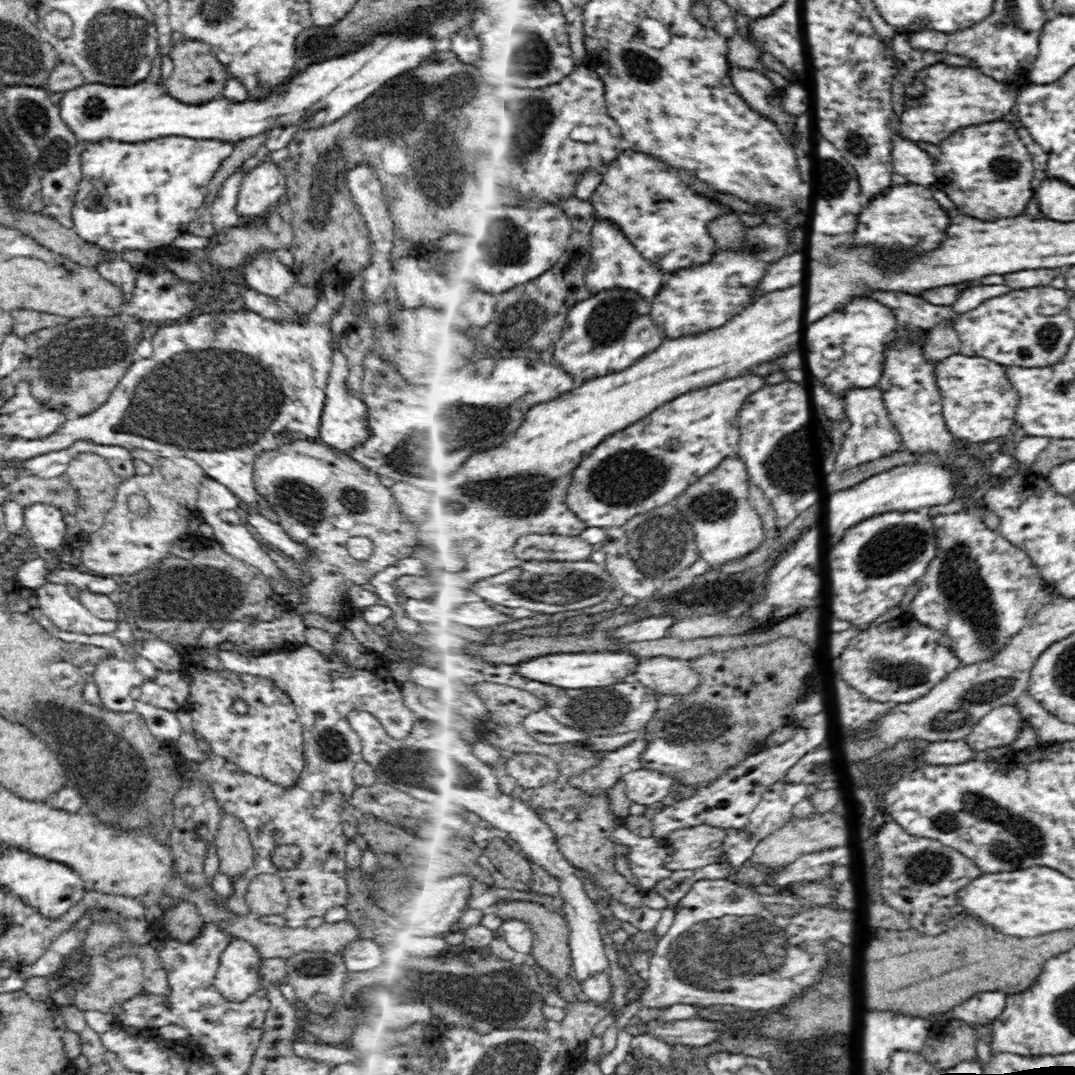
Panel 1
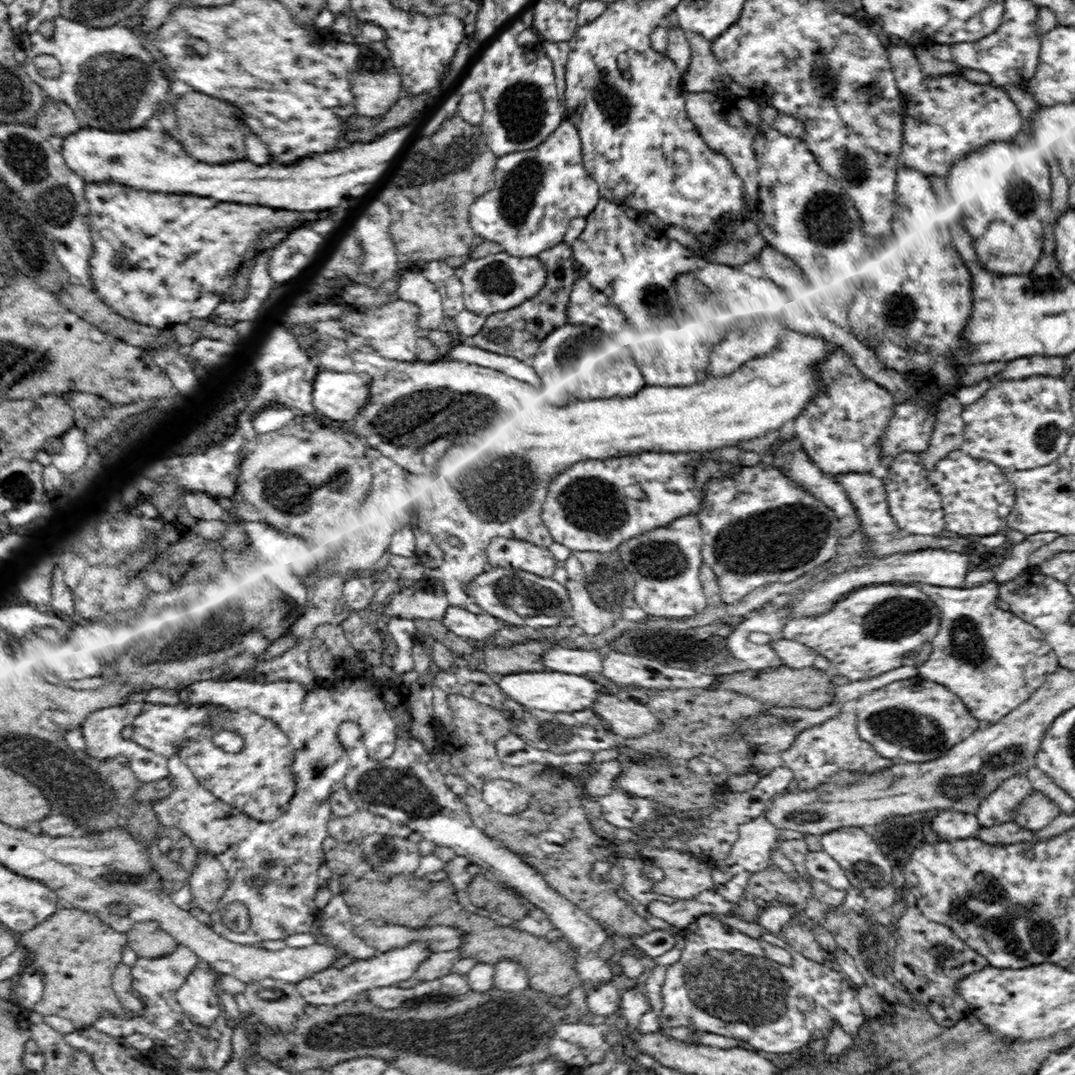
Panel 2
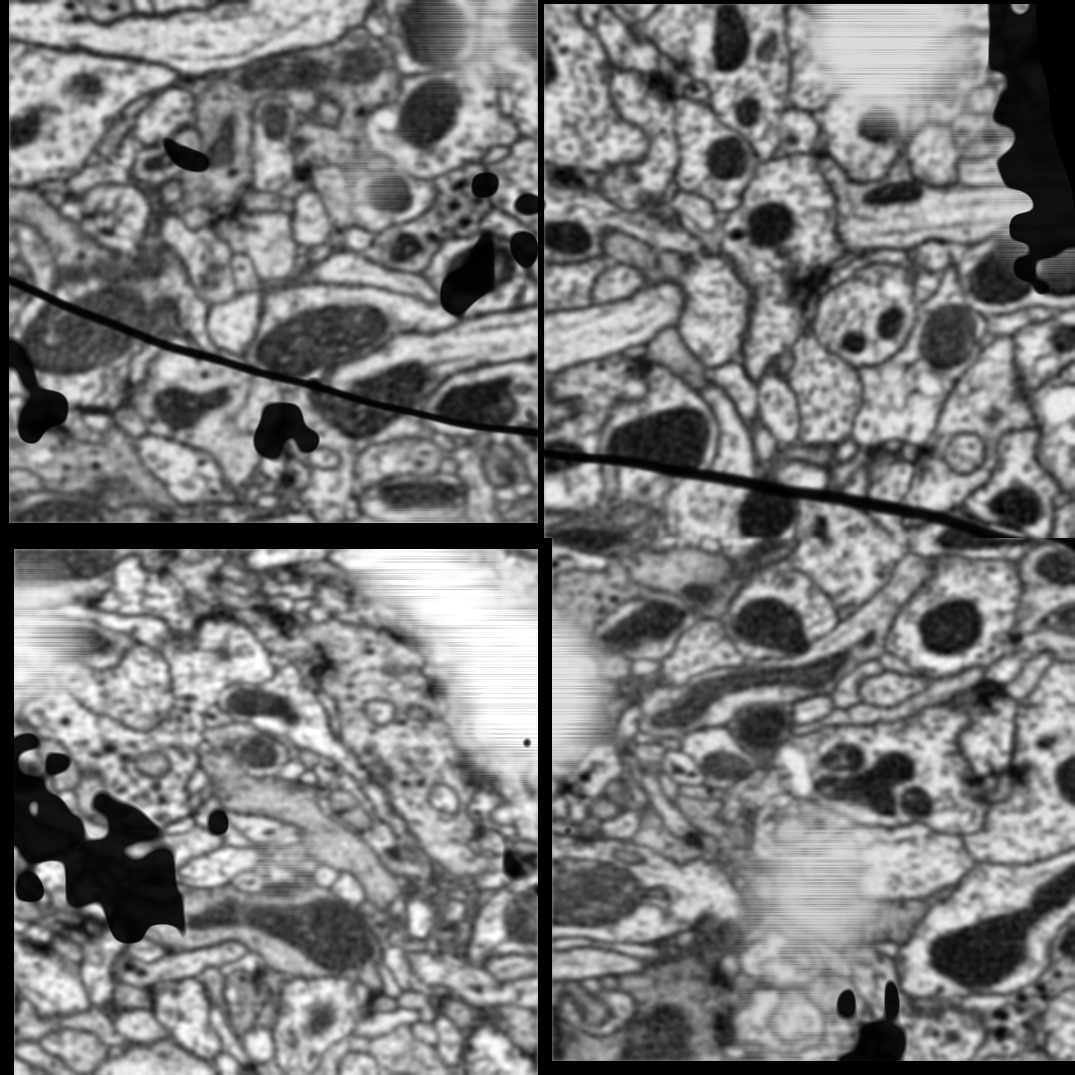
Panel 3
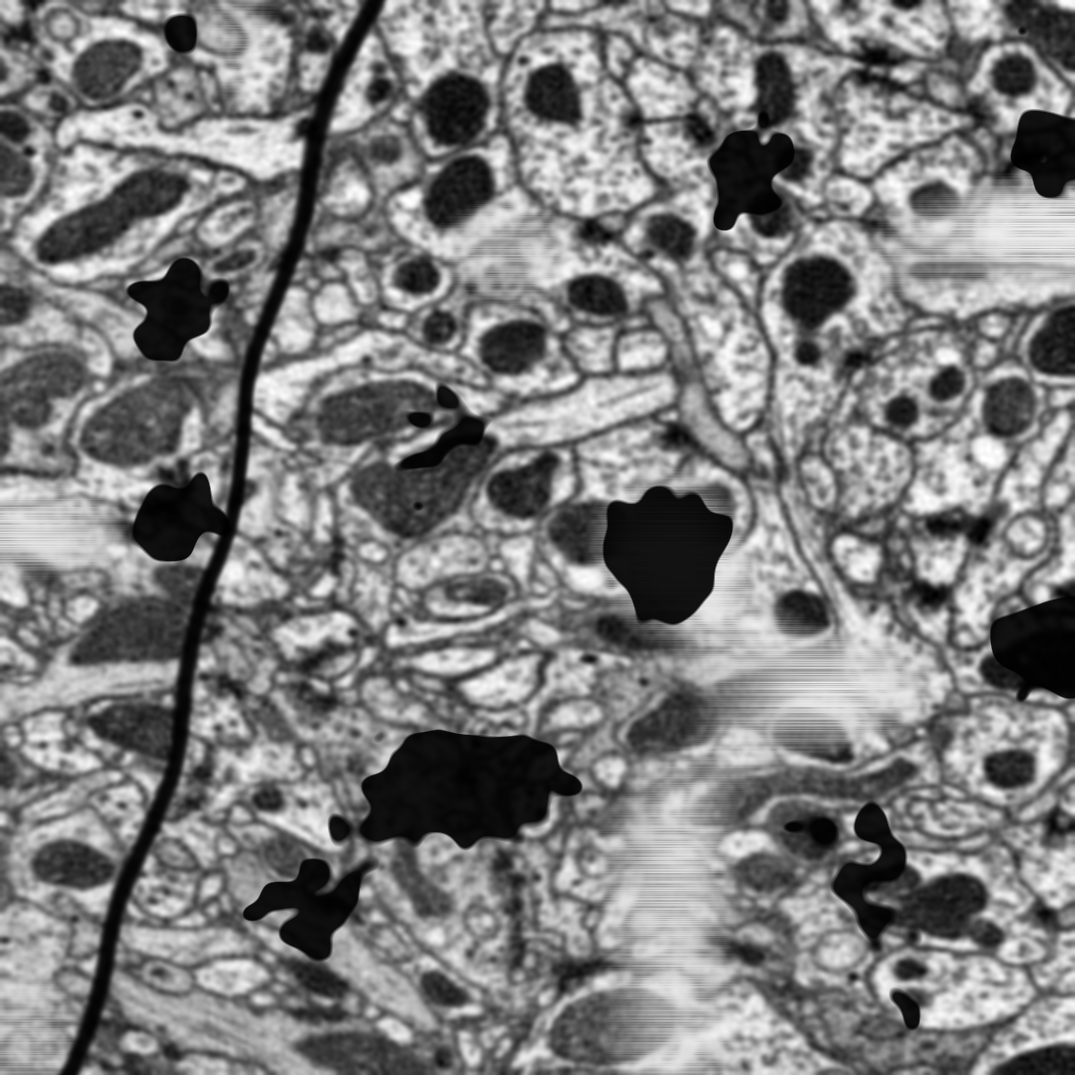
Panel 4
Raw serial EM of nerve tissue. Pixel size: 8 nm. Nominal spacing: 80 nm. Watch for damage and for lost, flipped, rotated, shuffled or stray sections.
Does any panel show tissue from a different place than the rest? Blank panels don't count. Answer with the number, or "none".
none

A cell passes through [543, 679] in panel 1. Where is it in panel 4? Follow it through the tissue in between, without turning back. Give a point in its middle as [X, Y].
[511, 683]

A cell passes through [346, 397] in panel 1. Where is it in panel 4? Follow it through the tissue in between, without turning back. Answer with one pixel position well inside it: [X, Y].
[278, 393]

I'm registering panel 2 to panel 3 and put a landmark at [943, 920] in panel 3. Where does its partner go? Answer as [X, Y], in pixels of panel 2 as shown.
[1062, 1063]

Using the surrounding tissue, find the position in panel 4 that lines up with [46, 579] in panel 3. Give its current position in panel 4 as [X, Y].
[129, 662]

